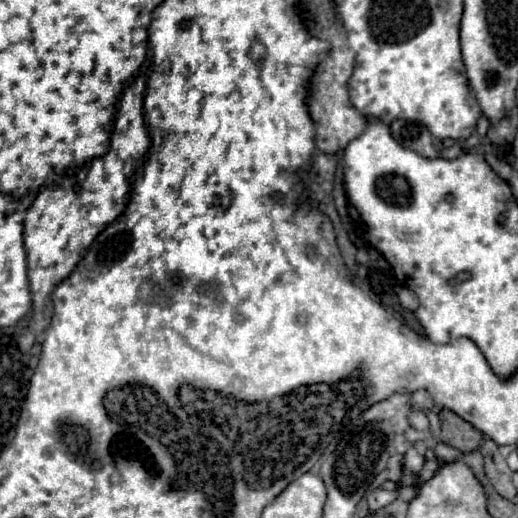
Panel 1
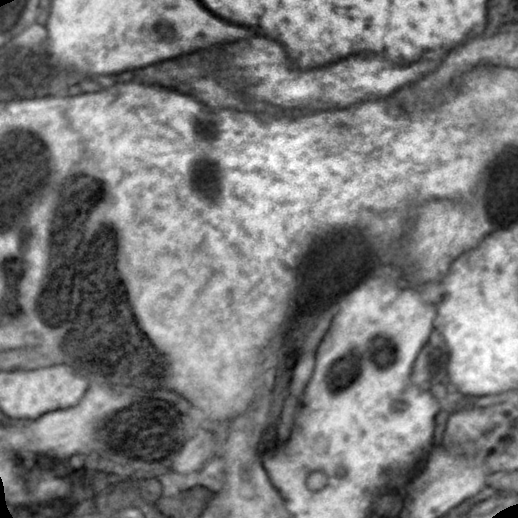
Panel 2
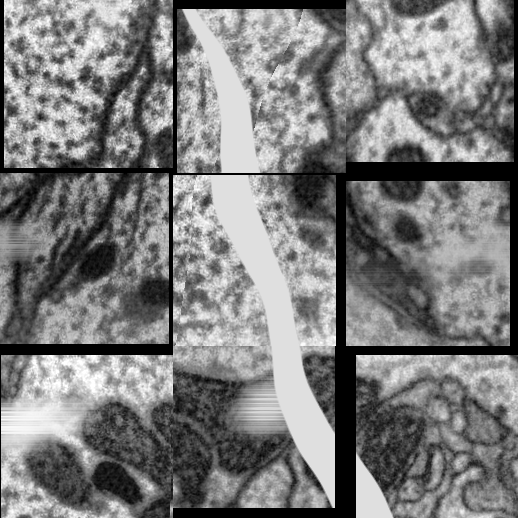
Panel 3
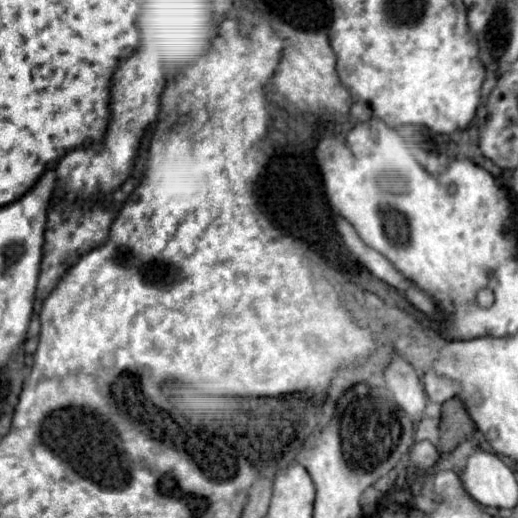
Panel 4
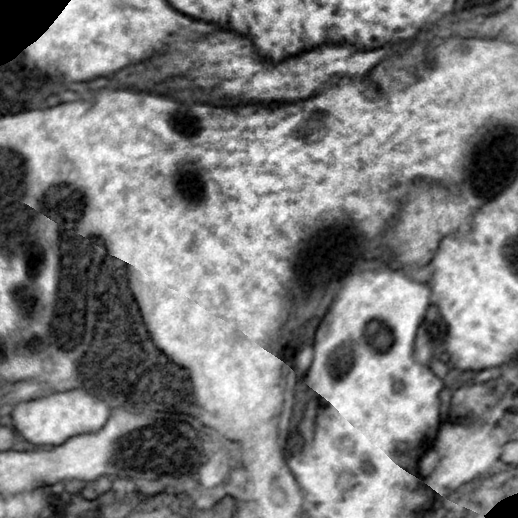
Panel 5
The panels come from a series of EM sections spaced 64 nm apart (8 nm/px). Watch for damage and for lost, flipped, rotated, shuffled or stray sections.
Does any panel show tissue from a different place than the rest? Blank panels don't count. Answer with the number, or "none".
none

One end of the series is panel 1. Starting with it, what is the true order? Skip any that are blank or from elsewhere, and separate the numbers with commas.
1, 3, 5, 2, 4

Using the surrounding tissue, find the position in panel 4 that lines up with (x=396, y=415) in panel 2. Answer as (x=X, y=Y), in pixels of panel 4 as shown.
(x=457, y=198)

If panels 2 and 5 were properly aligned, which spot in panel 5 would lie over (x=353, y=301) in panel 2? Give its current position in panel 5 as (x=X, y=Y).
(x=347, y=286)

